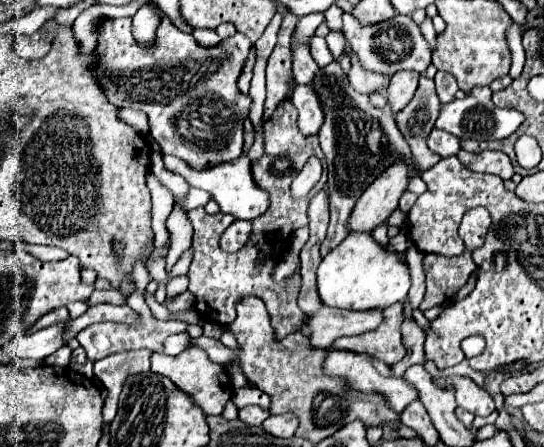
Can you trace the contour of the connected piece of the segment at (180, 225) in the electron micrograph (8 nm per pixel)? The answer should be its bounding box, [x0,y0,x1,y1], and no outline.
[165,207,193,271]

